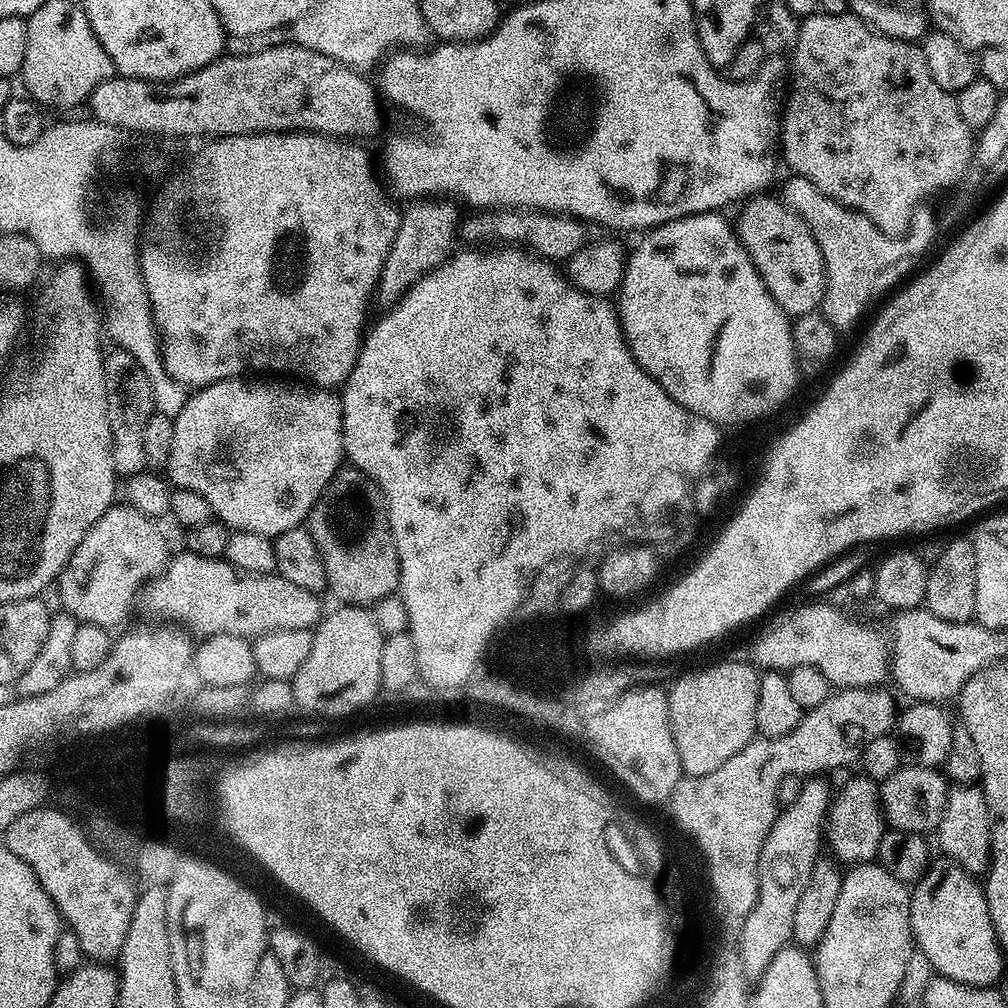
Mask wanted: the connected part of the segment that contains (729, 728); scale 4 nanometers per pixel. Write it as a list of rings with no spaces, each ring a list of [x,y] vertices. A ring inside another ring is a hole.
[[[724,660],[721,664],[712,664],[697,672],[688,672],[685,676],[678,677],[670,687],[668,721],[674,734],[676,754],[682,758],[684,771],[688,776],[705,776],[718,770],[722,762],[730,762],[730,758],[734,758],[734,754],[741,752],[757,735],[756,711],[761,673],[749,664],[743,664],[740,660]]]

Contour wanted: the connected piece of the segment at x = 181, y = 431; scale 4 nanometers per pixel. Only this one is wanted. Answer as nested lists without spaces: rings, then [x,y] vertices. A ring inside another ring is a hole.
[[[233,378],[231,380],[219,380],[217,384],[207,384],[201,387],[186,402],[179,414],[174,418],[174,450],[170,450],[170,458],[166,465],[167,479],[177,489],[202,494],[206,502],[210,502],[215,519],[221,524],[228,525],[229,529],[238,532],[253,532],[273,538],[280,536],[286,530],[301,527],[307,521],[308,515],[312,513],[312,507],[316,500],[324,492],[325,486],[335,478],[342,467],[344,455],[344,431],[342,430],[342,400],[335,391],[327,388],[309,386],[304,382],[288,382],[292,384],[279,384],[279,379],[272,378],[267,384],[267,379]]]

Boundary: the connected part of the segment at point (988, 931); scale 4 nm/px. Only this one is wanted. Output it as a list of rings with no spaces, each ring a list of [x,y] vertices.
[[[940,858],[925,871],[919,880],[915,881],[910,895],[910,922],[912,923],[912,938],[915,947],[933,964],[939,975],[948,980],[962,982],[986,988],[995,985],[996,979],[1004,972],[1004,956],[1000,941],[996,939],[996,931],[988,913],[988,899],[984,897],[983,887],[977,877],[971,872],[965,872],[951,859]]]

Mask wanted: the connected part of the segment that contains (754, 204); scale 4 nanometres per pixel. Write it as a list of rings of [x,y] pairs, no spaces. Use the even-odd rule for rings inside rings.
[[[753,195],[743,205],[745,208],[741,210],[740,217],[734,220],[734,231],[758,270],[766,290],[785,314],[795,318],[817,311],[826,299],[828,287],[822,250],[808,223],[795,209],[783,199],[775,200],[764,195]]]

